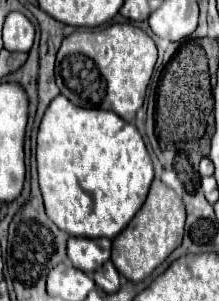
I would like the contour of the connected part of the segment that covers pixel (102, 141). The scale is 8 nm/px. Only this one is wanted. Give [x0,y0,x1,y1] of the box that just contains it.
[36,96,154,238]

